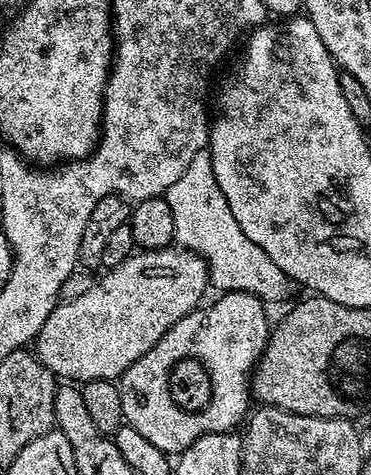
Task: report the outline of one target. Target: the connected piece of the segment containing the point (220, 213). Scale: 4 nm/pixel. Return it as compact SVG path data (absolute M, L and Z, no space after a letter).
M203 151L188 163L184 175L168 187L164 194L168 207L172 207L174 240L181 248L189 249L206 260L210 271L209 284L218 291L254 293L263 302L280 301L287 297L292 283L260 247L240 231L240 223L232 216L228 199L220 191L220 183L212 175L212 159Z

